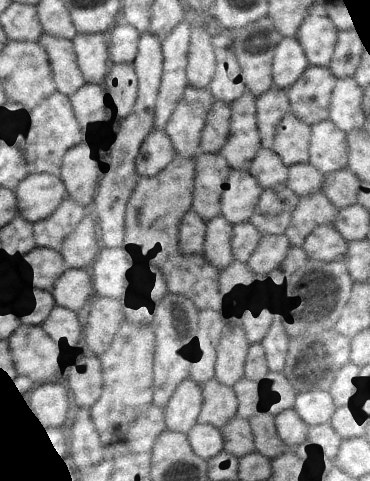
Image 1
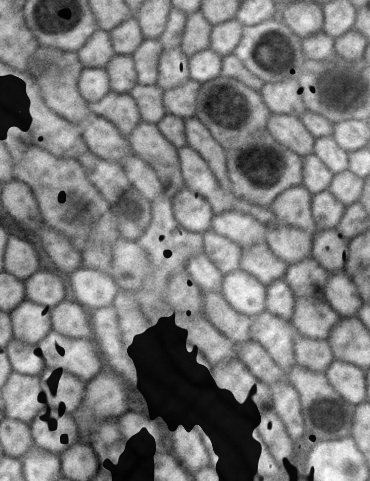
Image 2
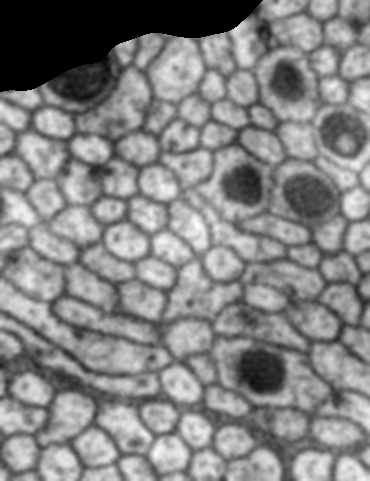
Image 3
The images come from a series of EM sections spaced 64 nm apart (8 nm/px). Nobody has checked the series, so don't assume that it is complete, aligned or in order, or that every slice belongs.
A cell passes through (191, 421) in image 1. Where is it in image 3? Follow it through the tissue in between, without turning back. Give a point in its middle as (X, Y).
(315, 321)

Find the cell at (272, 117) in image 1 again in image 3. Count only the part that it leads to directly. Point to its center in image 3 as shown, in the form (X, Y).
(44, 194)

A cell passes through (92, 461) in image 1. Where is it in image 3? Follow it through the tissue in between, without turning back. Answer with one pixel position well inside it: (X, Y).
(337, 431)

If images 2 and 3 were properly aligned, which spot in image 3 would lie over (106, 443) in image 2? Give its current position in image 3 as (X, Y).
(31, 421)

